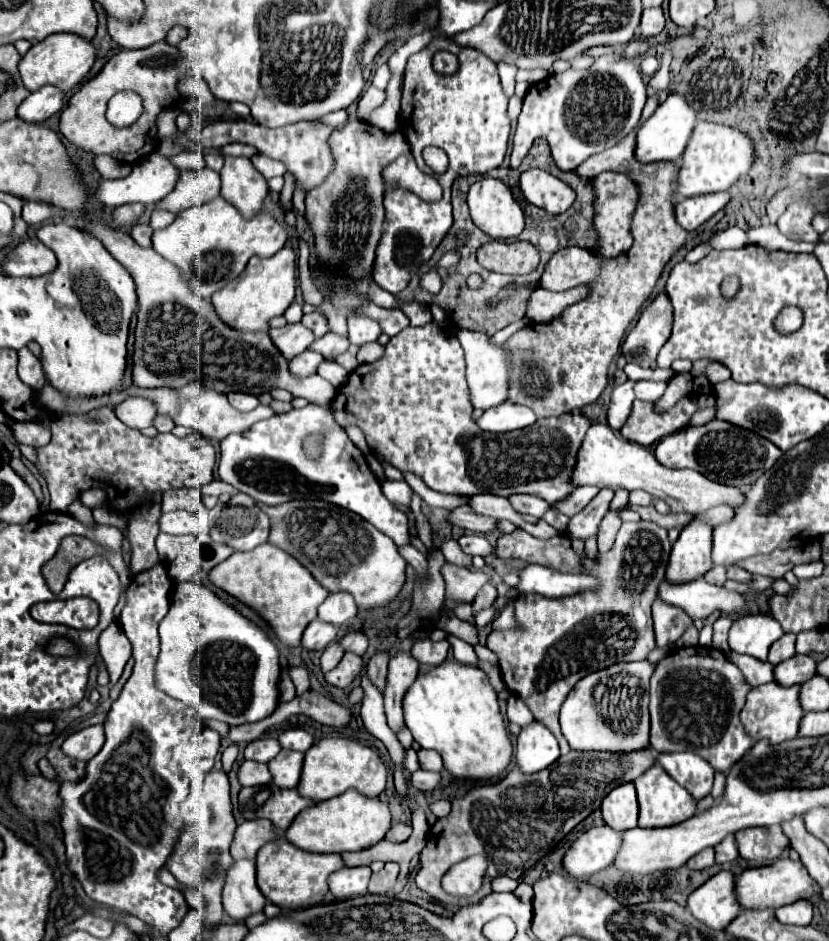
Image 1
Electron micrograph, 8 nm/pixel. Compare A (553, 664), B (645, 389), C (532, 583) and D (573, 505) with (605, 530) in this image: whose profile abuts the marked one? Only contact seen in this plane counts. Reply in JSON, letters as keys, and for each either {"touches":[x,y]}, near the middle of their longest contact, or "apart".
{"A":{"touches":[614,540]},"B":"apart","C":"apart","D":"apart"}

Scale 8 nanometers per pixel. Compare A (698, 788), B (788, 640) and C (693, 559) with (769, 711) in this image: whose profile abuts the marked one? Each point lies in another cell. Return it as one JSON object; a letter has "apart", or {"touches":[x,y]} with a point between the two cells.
{"A":"apart","B":"apart","C":"apart"}

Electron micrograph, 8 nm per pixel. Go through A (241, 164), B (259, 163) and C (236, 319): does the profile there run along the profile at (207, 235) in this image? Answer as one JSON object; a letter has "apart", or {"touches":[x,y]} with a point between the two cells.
{"A":{"touches":[237,209]},"B":"apart","C":{"touches":[245,268]}}

